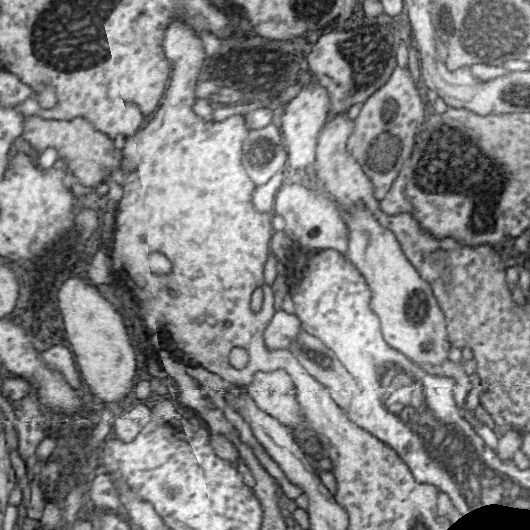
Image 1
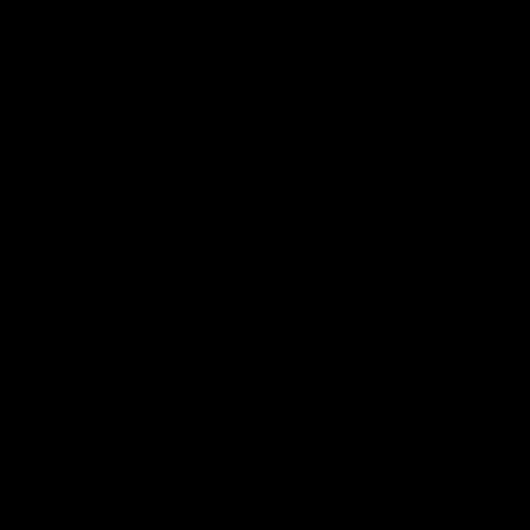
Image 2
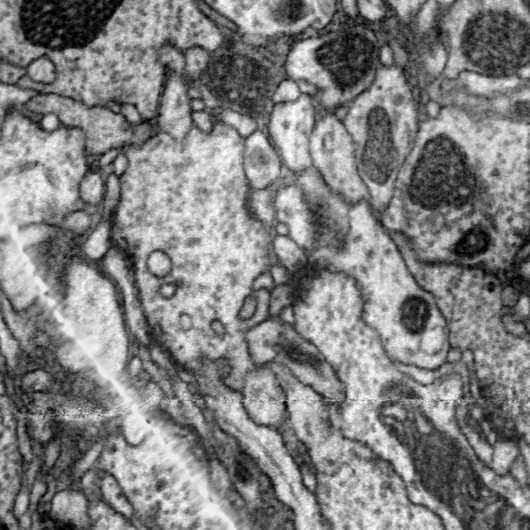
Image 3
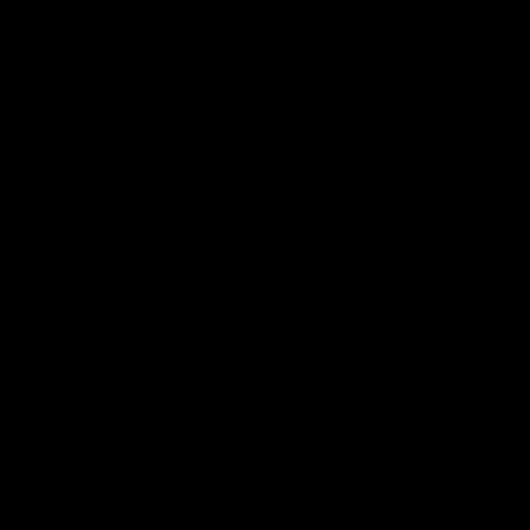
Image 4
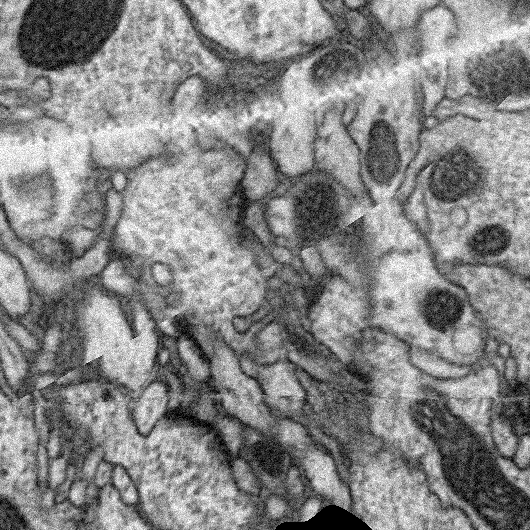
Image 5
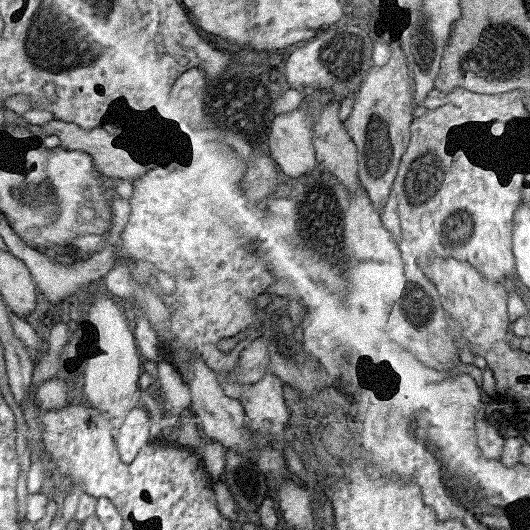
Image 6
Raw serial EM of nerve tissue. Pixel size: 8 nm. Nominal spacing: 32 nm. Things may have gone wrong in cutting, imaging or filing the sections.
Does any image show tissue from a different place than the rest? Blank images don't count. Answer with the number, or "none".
none

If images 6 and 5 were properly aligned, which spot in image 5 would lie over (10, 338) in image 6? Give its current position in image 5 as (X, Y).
(4, 339)

